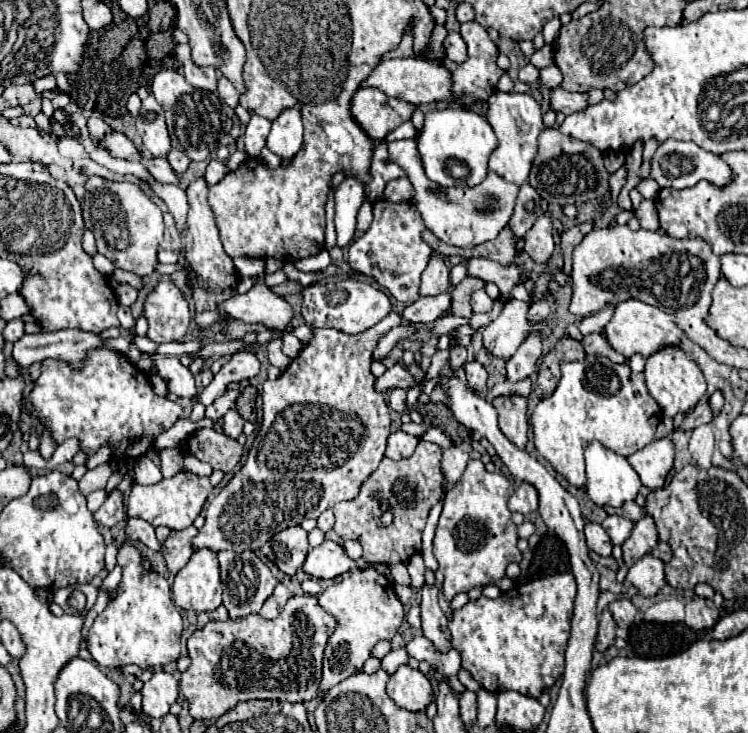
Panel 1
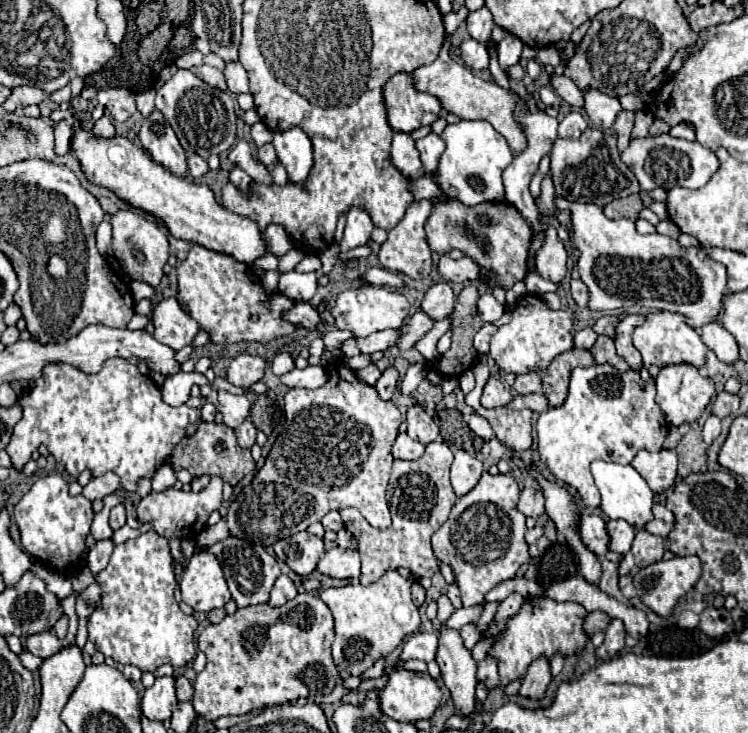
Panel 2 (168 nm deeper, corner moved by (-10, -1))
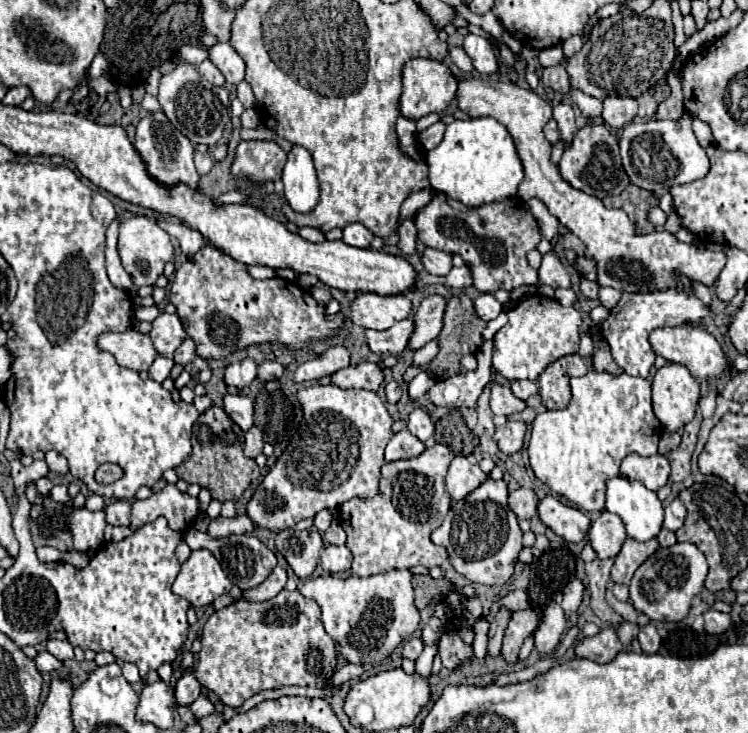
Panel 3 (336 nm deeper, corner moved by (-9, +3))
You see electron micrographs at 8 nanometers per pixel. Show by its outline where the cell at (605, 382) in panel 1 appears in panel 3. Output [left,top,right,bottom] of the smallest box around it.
[530,370,662,510]

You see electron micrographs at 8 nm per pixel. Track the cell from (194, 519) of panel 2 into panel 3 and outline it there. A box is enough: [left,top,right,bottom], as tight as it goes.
[130,484,200,532]

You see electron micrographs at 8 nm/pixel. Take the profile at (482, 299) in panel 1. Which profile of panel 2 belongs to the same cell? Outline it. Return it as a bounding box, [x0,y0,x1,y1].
[479,292,505,322]

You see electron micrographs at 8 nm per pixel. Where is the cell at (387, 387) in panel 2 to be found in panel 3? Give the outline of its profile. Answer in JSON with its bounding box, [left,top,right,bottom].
[332,362,384,392]

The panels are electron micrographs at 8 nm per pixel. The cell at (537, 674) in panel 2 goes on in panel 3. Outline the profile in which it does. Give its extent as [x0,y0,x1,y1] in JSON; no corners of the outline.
[534,602,566,656]

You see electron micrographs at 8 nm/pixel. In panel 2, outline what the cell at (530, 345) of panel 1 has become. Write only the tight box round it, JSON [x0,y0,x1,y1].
[511,372,541,394]

